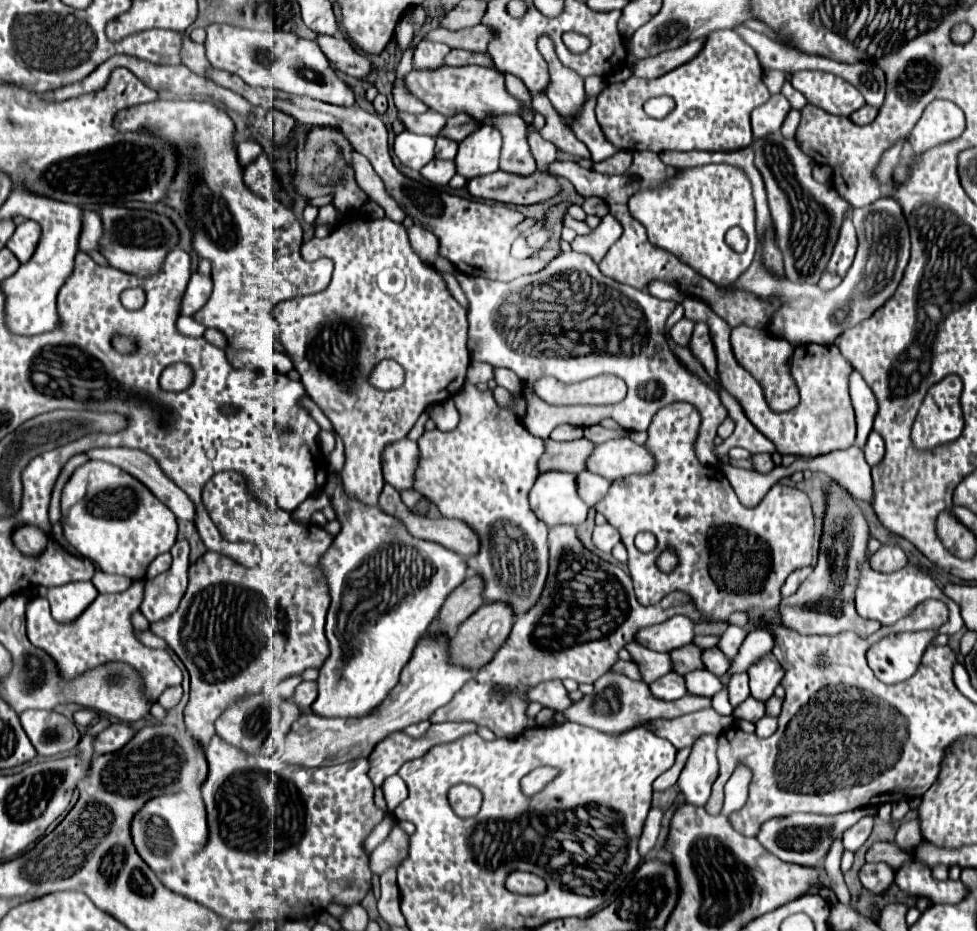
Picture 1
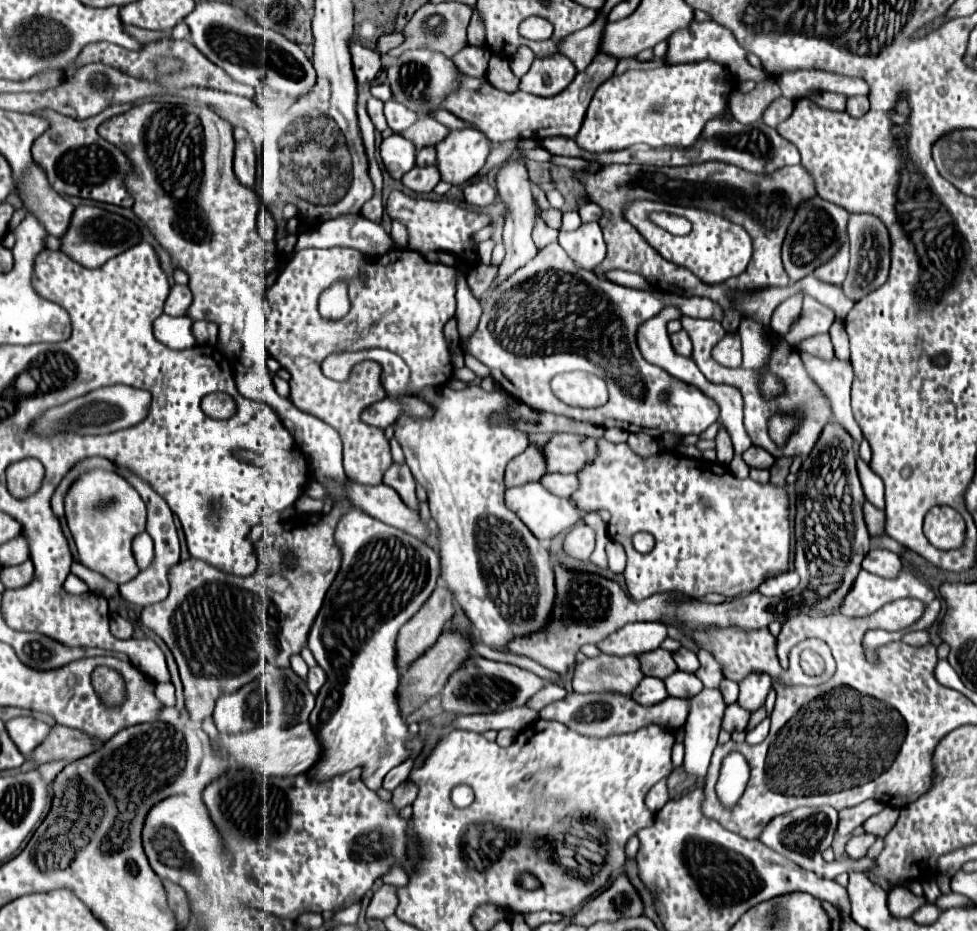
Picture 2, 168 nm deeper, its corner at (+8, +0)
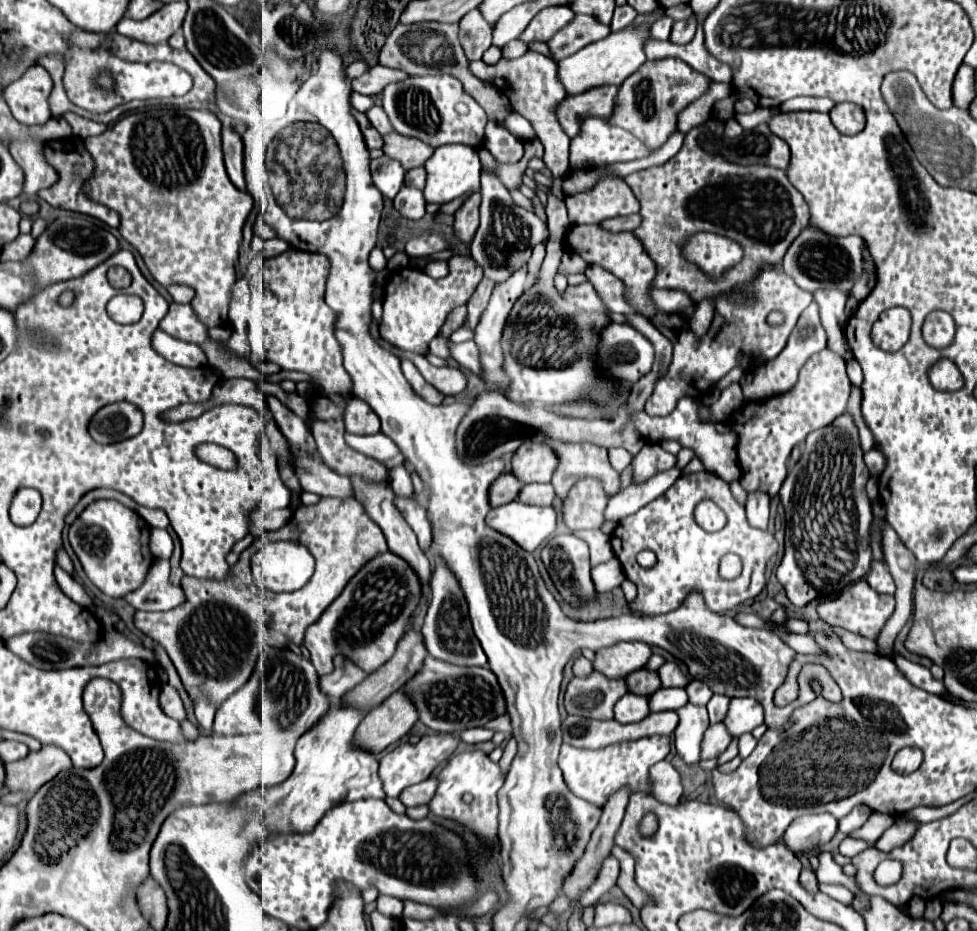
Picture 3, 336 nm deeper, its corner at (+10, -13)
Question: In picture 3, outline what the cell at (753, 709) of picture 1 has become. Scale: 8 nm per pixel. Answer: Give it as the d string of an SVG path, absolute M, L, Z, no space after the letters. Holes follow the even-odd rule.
M715 723L707 729L701 745L701 759L719 757L731 743L731 735L723 723Z

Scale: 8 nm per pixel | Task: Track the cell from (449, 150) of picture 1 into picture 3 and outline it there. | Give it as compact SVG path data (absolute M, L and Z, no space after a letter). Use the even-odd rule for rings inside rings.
M415 167L415 169L409 169L409 171L407 171L407 175L405 175L405 185L423 189L423 187L425 187L425 179L427 179L425 169L423 169L423 167Z

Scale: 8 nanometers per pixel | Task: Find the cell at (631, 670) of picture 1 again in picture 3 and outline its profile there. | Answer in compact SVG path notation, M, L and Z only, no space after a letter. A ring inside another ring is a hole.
M581 656L575 661L572 669L574 676L581 677L584 674L590 674L593 671L593 665L591 661Z

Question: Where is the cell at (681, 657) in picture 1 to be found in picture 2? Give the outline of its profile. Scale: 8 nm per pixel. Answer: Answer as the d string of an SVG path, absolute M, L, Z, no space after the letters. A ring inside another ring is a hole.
M663 648L641 654L639 662L641 662L641 670L645 676L655 676L655 678L665 680L667 676L677 672L677 666L675 666L675 660L671 658L671 652L663 650Z

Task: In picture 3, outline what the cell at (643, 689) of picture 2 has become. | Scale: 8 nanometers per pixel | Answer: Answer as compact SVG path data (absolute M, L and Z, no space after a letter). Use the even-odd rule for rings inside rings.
M623 695L615 705L615 719L619 723L637 723L645 719L651 713L649 709L649 697L647 695Z

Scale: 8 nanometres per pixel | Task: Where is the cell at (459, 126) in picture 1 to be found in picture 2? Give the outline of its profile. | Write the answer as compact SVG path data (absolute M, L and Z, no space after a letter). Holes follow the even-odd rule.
M421 116L419 122L415 122L413 126L409 126L407 130L401 132L403 138L411 140L417 146L417 150L421 150L425 146L435 146L447 134L449 134L449 128L445 128L443 124L439 124L437 120L433 120L429 116Z

